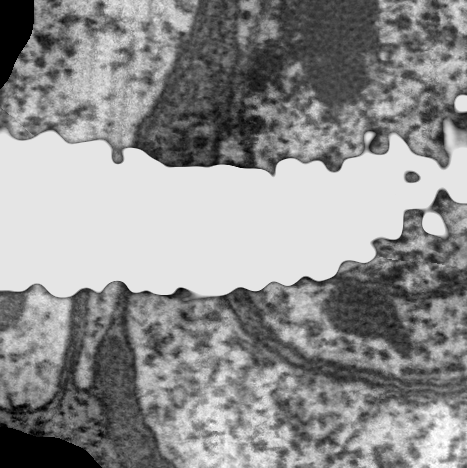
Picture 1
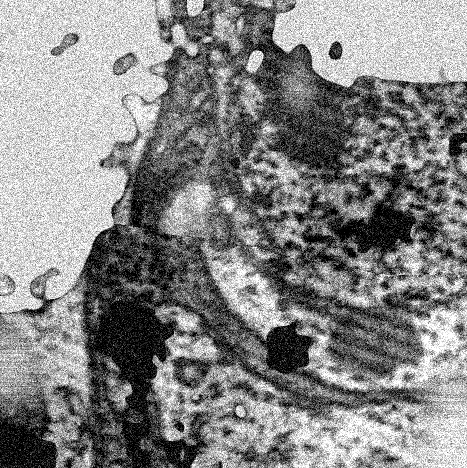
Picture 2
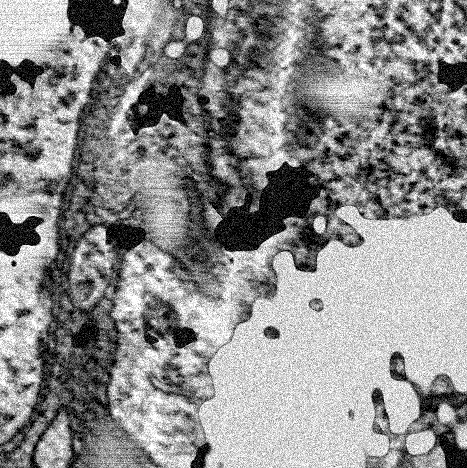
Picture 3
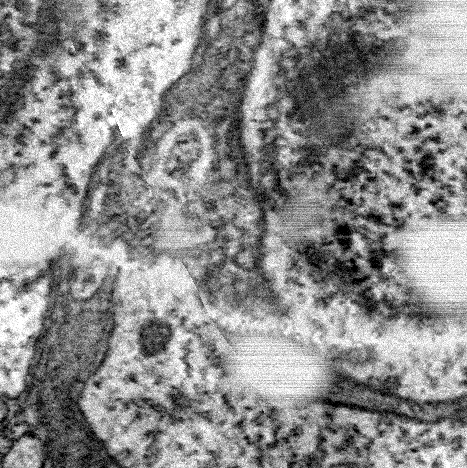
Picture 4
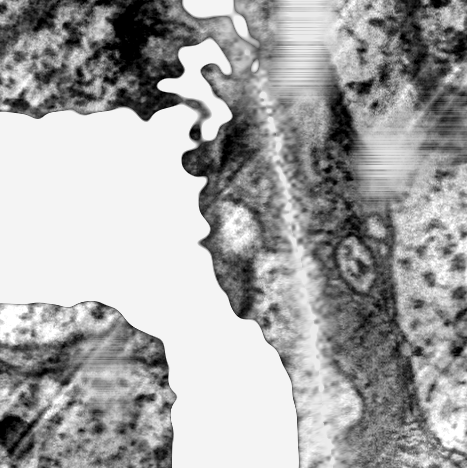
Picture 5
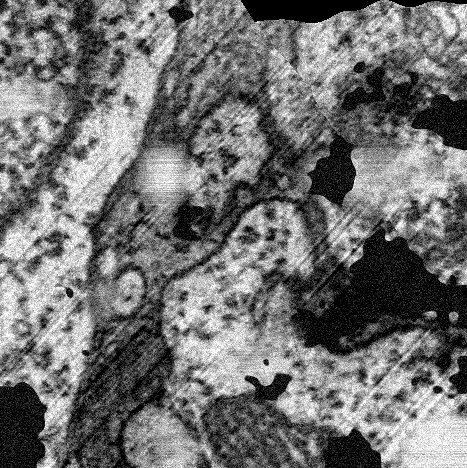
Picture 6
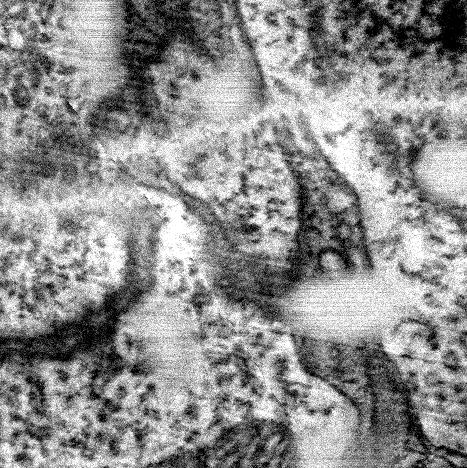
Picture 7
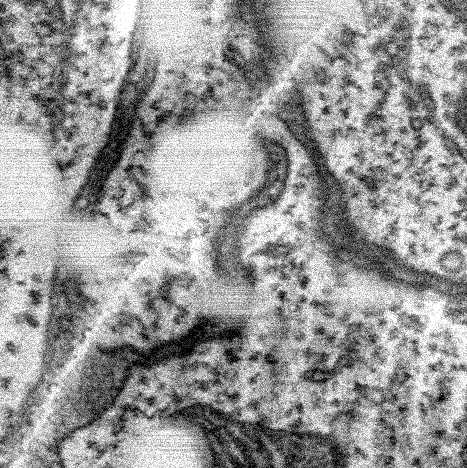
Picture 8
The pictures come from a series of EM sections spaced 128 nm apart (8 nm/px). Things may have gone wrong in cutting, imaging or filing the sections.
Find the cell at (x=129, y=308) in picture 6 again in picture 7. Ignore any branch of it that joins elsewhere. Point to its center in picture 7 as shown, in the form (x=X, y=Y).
(x=333, y=265)

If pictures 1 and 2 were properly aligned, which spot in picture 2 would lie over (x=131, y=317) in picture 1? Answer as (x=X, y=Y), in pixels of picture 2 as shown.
(x=153, y=405)

